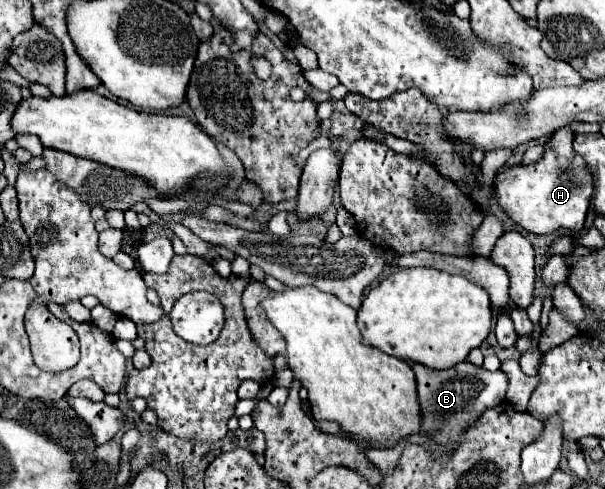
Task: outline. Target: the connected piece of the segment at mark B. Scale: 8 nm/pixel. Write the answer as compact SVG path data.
M467 360L447 370L427 368L415 362L411 364L411 368L417 378L417 396L421 408L421 428L417 434L429 438L423 444L423 448L429 454L439 454L439 456L451 454L459 444L463 432L481 418L483 410L499 406L499 402L505 400L507 376L501 370L489 372L483 366L475 366Z

